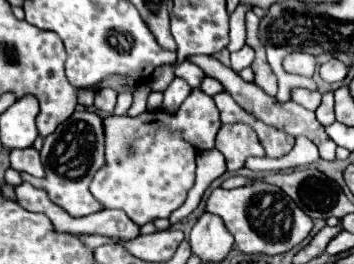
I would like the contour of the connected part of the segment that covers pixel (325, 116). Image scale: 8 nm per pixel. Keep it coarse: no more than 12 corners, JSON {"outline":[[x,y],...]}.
{"outline":[[332,92],[322,94],[316,118],[324,126],[332,124]]}

